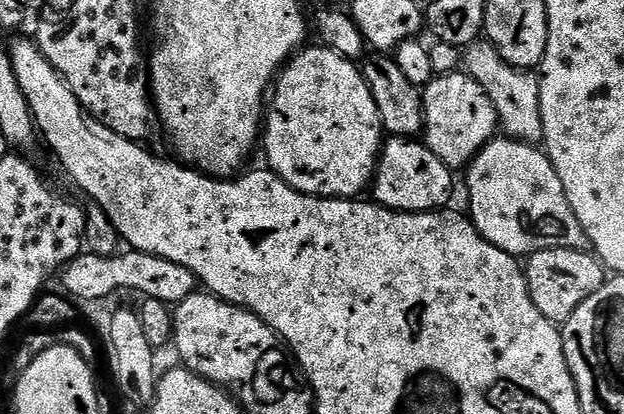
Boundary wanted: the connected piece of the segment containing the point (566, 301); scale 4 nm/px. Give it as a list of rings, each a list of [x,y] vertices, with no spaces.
[[[547,247],[538,253],[530,253],[524,266],[525,282],[535,307],[545,318],[563,323],[607,280],[606,270],[592,252],[584,253],[576,247]]]

